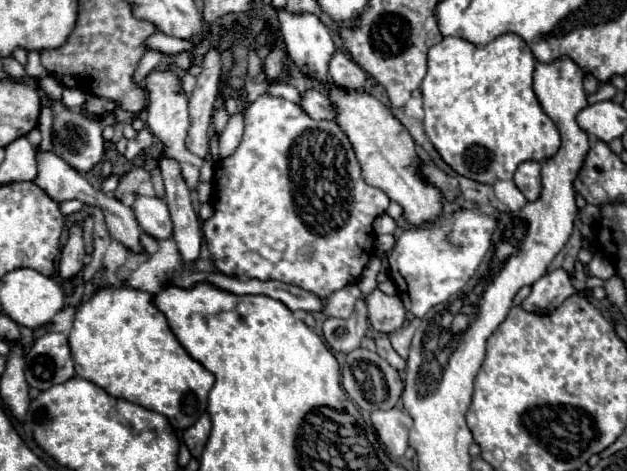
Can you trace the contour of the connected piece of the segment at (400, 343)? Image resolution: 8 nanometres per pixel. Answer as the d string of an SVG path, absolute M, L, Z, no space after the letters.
M412 326L410 328L402 328L398 332L392 332L392 334L388 334L388 338L392 342L392 348L402 358L408 358L408 346L410 346L410 338L412 338Z

